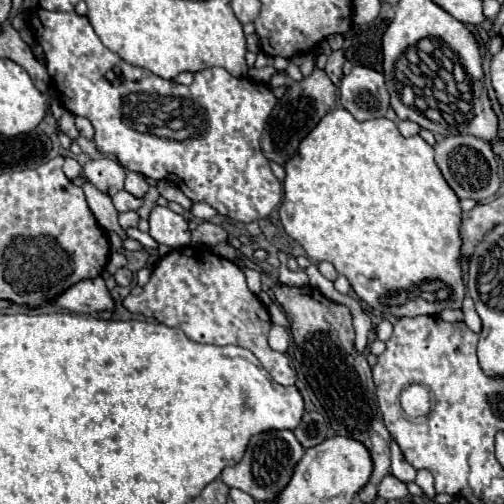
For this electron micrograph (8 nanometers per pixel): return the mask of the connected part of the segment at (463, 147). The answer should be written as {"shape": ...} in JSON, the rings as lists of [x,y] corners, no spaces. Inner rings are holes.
{"shape":[[[449,135],[435,145],[435,163],[441,169],[447,185],[457,193],[459,199],[485,201],[493,197],[501,185],[497,175],[497,159],[491,145],[473,135]]]}

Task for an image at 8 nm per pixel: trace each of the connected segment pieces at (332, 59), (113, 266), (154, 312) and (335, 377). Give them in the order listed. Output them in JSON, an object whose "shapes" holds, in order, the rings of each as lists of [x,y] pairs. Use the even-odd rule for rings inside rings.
{"shapes":[[[[339,49],[339,51],[333,51],[327,59],[327,65],[325,65],[325,73],[329,75],[329,79],[337,85],[339,79],[343,77],[341,73],[341,67],[343,67],[343,61],[345,61],[345,51]]],[[[113,251],[110,254],[110,260],[109,260],[109,263],[106,266],[106,270],[110,274],[113,275],[115,273],[115,271],[117,271],[117,269],[119,269],[121,267],[125,267],[126,264],[127,264],[126,257],[124,255],[121,255],[117,251]]],[[[187,245],[165,255],[151,273],[141,295],[127,295],[123,307],[131,313],[153,317],[167,327],[181,329],[191,341],[213,345],[239,345],[261,361],[269,375],[281,385],[295,383],[295,371],[283,353],[269,347],[267,335],[271,317],[267,307],[253,295],[245,283],[245,273],[229,259],[211,251],[205,245]]],[[[277,287],[275,297],[281,307],[291,315],[291,335],[295,359],[301,365],[301,371],[307,373],[309,385],[315,391],[319,403],[329,415],[331,427],[337,435],[347,435],[357,439],[367,447],[373,459],[373,473],[369,483],[359,491],[363,503],[373,503],[377,499],[377,485],[391,469],[391,435],[383,425],[383,415],[377,405],[375,383],[371,379],[371,367],[363,355],[357,355],[353,341],[355,331],[351,325],[351,313],[347,307],[337,305],[323,297],[317,289],[311,287]]]]}

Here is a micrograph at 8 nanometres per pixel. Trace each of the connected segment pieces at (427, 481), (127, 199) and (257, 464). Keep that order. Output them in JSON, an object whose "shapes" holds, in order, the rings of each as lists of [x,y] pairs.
{"shapes":[[[[419,469],[419,471],[417,471],[417,479],[415,479],[415,483],[417,483],[425,493],[427,493],[427,497],[429,497],[429,499],[435,495],[433,475],[431,475],[427,469]]],[[[117,191],[117,193],[113,195],[113,205],[115,205],[115,209],[117,209],[119,213],[123,213],[123,211],[127,211],[127,209],[137,211],[137,209],[143,205],[143,199],[139,199],[139,197],[135,197],[135,195],[127,193],[127,191]]],[[[289,429],[263,431],[263,433],[251,437],[243,459],[233,467],[225,467],[221,473],[221,479],[229,487],[237,487],[237,489],[249,493],[255,501],[271,501],[289,483],[295,463],[303,457],[303,453],[305,453],[305,449],[295,439],[293,431],[289,431]]]]}

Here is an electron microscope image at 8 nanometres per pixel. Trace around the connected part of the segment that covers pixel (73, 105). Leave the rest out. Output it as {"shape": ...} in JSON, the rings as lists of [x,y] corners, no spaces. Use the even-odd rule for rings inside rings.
{"shape":[[[35,7],[29,13],[29,27],[33,29],[37,43],[43,47],[53,89],[59,93],[67,111],[93,123],[95,143],[101,153],[115,157],[127,171],[139,171],[145,177],[157,181],[165,179],[181,187],[189,199],[195,199],[195,203],[209,203],[233,221],[251,223],[269,217],[269,213],[279,205],[283,189],[259,145],[267,115],[277,103],[269,85],[231,77],[221,67],[197,71],[195,81],[189,87],[161,79],[147,69],[125,63],[117,53],[109,51],[95,35],[89,19],[79,17],[74,10],[51,12]]]}

